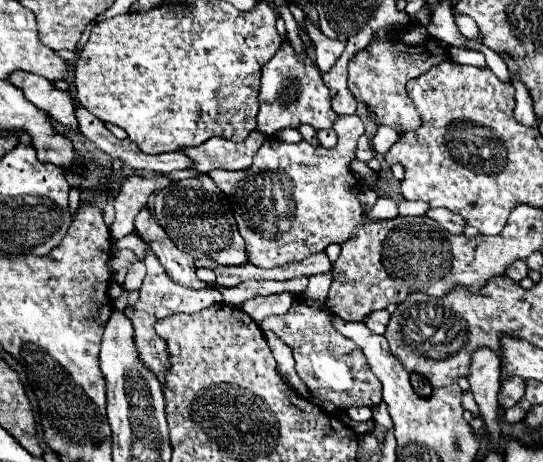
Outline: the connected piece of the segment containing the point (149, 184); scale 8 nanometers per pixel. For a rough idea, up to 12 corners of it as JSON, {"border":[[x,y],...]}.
{"border":[[130,177],[116,197],[112,237],[134,231],[140,205],[152,191],[172,183],[168,177]]}

